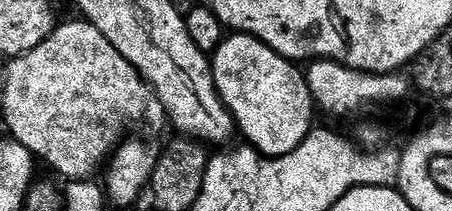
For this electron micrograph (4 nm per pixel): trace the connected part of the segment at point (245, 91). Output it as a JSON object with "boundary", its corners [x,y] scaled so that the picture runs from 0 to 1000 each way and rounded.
{"boundary":[[[515,156],[469,246],[467,294],[485,460],[498,483],[498,512],[513,536],[522,616],[542,635],[540,673],[549,692],[600,754],[615,754],[662,706],[666,673],[697,597],[697,493],[677,341],[668,322],[664,336],[657,322],[664,313],[650,284],[626,275],[617,251],[608,251],[608,232],[600,232],[560,166]]]}

